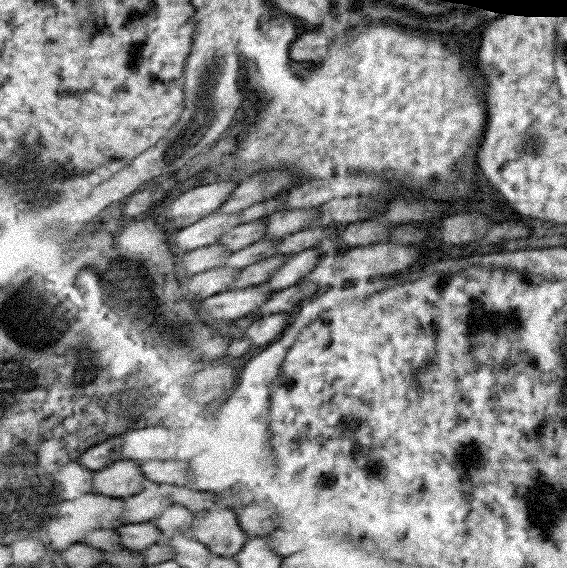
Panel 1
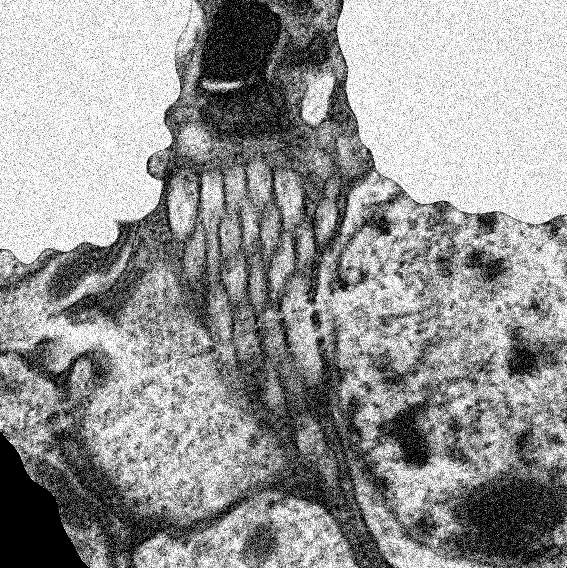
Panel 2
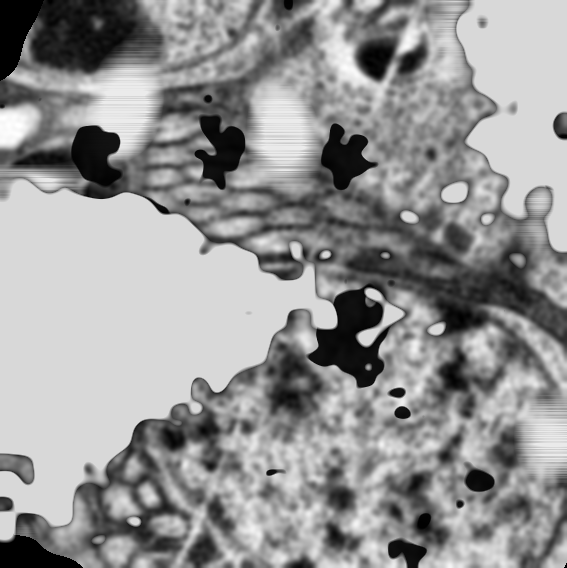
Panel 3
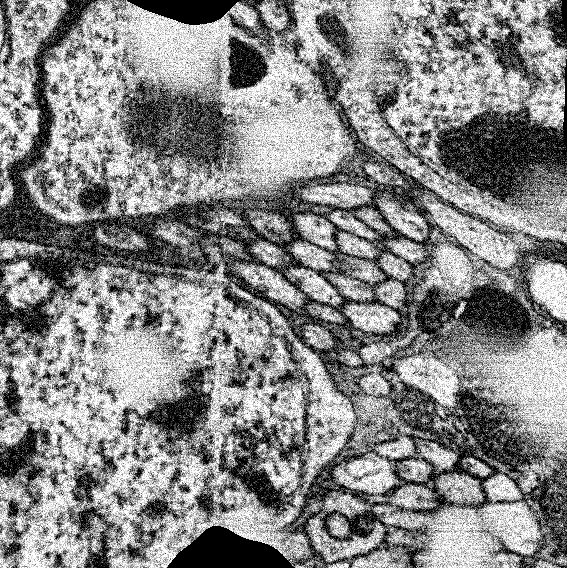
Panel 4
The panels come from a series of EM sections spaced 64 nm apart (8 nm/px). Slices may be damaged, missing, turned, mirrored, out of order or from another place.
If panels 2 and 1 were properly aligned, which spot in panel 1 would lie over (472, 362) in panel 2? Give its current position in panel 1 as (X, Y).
(450, 409)

